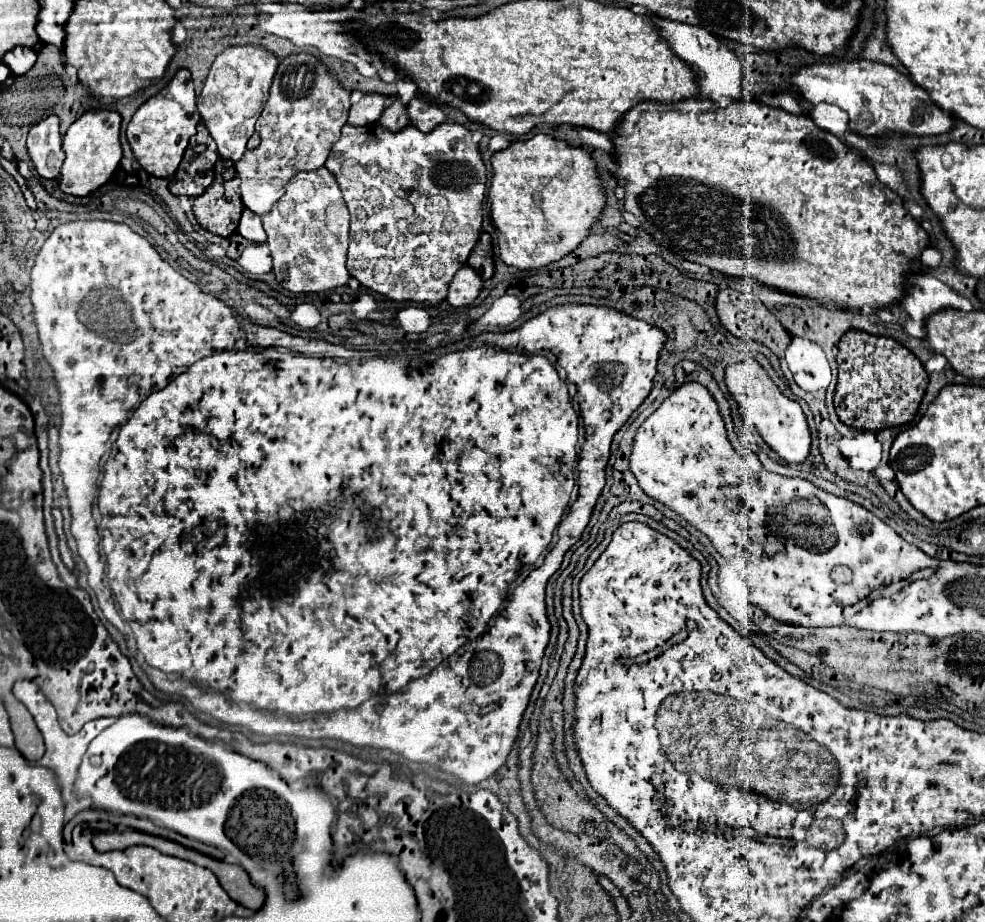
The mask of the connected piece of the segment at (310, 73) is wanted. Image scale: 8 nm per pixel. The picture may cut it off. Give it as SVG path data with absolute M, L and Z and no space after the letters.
M296 53L282 59L270 87L270 97L256 121L260 145L246 151L236 163L244 205L262 217L284 195L288 181L296 173L320 169L332 145L340 139L348 111L350 91L328 73L328 67L316 55Z

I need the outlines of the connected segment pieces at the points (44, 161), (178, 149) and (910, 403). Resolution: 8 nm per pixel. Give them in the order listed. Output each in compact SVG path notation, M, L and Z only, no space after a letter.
M50 115L36 123L28 133L28 153L32 157L34 169L44 179L56 179L64 163L60 119Z
M180 69L176 77L154 97L150 97L132 117L126 129L128 143L138 163L154 177L172 177L188 147L190 135L196 133L200 113L196 109L194 85L188 69Z
M848 331L838 343L838 383L834 407L840 421L858 431L880 431L914 419L928 387L928 373L918 357L890 337Z

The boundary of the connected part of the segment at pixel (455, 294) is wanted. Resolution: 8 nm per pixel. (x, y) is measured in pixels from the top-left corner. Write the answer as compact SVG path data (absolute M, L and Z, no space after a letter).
M464 265L456 275L454 275L454 281L450 285L450 291L448 291L448 297L446 301L452 305L452 307L466 307L466 305L472 305L474 299L480 295L480 289L482 289L482 279L476 271L472 271L468 265Z

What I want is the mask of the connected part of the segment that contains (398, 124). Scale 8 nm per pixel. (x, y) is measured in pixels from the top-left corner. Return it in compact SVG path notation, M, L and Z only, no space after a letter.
M394 99L392 105L388 105L388 107L384 109L384 115L380 117L378 123L384 125L386 129L390 129L390 131L400 131L400 129L404 129L406 125L410 125L408 113L406 113L406 105L404 105L400 99Z

